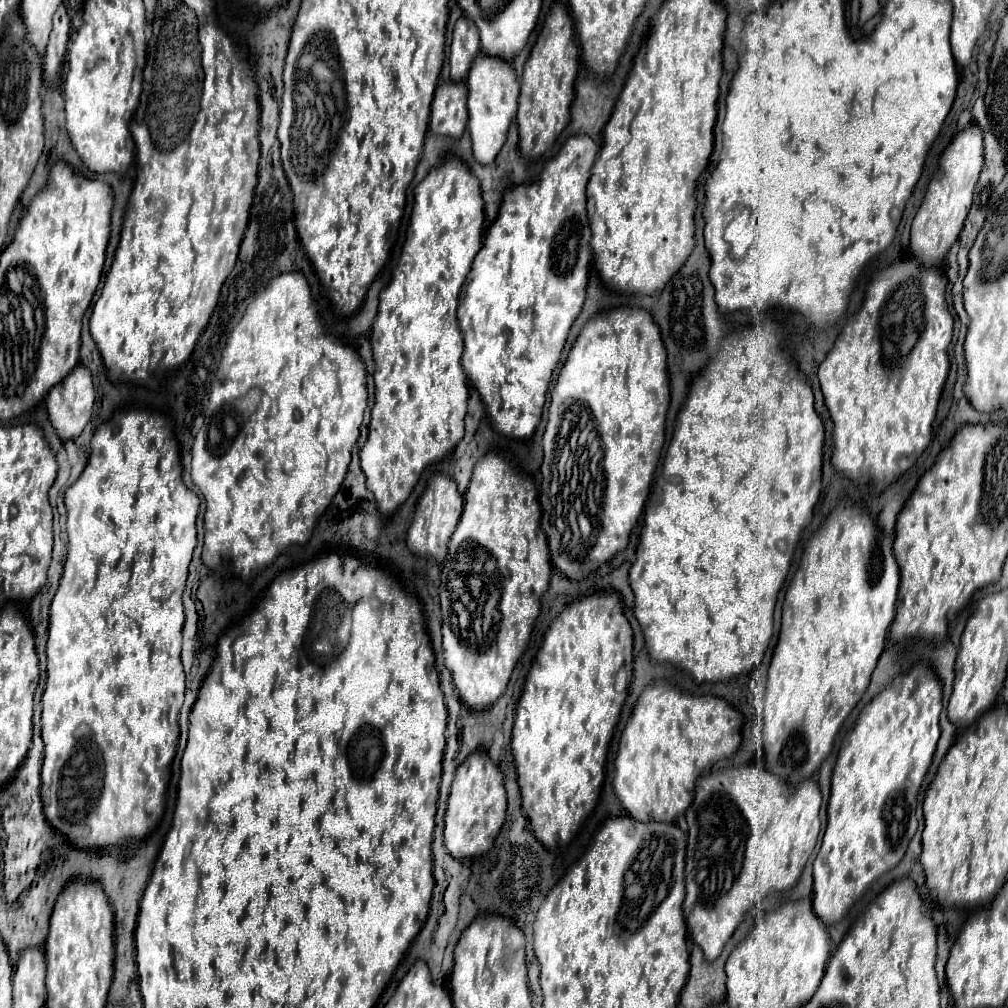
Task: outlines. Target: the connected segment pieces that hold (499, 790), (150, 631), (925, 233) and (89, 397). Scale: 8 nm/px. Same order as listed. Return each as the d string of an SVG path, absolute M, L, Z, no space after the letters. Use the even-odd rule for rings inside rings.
M471 753L455 771L445 813L445 847L455 859L483 855L495 841L505 823L507 797L503 787L503 773L489 759L487 753Z
M143 410L115 411L91 439L91 455L81 477L65 493L67 507L67 559L59 589L49 609L49 641L47 641L47 683L43 691L43 743L45 759L41 771L41 799L47 821L65 835L79 849L109 847L119 849L125 843L143 839L163 817L165 787L169 781L169 765L173 761L179 739L179 709L185 696L185 675L181 662L183 628L183 589L187 569L197 543L195 519L199 511L199 497L189 491L181 479L179 443L173 435L173 423L167 417L143 419Z
M971 125L965 127L961 133L957 133L953 141L945 147L939 159L939 169L931 177L923 203L911 223L911 251L923 265L927 267L941 265L945 253L957 241L963 229L963 221L971 207L971 197L981 173L981 165L983 165L983 131L979 125Z
M77 365L67 379L57 383L47 395L47 411L53 427L63 441L81 435L83 427L91 419L93 409L93 383L91 373L83 365Z

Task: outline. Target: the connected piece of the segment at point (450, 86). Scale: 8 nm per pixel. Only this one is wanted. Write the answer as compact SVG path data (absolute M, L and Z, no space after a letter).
M441 81L431 105L431 131L459 139L467 125L467 87L465 83Z

